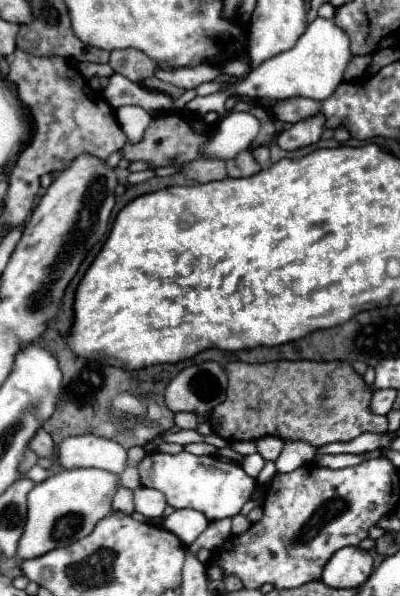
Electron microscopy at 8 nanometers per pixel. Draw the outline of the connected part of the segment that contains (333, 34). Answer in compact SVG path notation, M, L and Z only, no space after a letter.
M316 17L292 49L264 61L258 69L250 71L244 79L238 79L236 83L226 87L226 91L212 93L208 97L194 97L192 101L186 103L186 111L198 117L210 111L224 111L228 97L242 97L242 99L262 97L270 101L282 101L290 97L308 97L308 99L322 101L322 99L328 99L336 91L336 87L342 83L344 71L350 59L352 59L352 51L350 51L350 39L346 31L340 29L332 19Z

